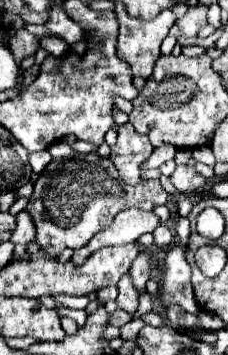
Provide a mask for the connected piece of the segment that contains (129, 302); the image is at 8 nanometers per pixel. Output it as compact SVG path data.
M129 275L121 277L121 281L117 283L117 287L119 287L119 295L115 299L117 307L123 309L123 311L127 311L127 313L135 313L139 301L137 301L137 291L135 291L135 287L131 283L131 277Z

